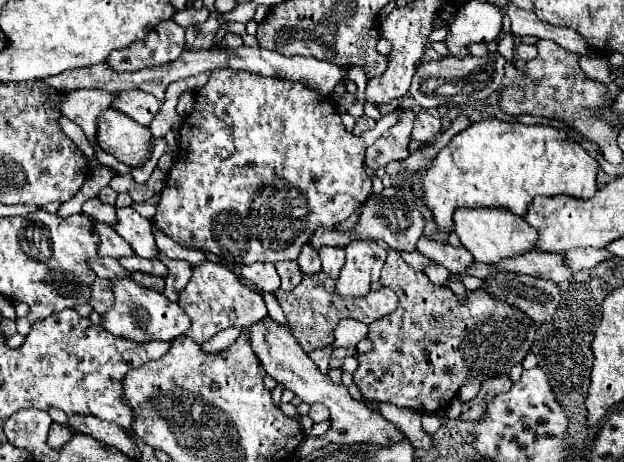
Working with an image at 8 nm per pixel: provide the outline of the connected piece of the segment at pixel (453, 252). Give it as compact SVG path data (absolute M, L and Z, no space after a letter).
M422 235L418 239L416 249L422 255L426 255L428 259L444 265L450 273L464 273L464 269L474 261L470 251L466 251L466 247L462 247L462 245L452 247L448 243L440 243L440 241L436 241L432 237L426 237L426 235Z

